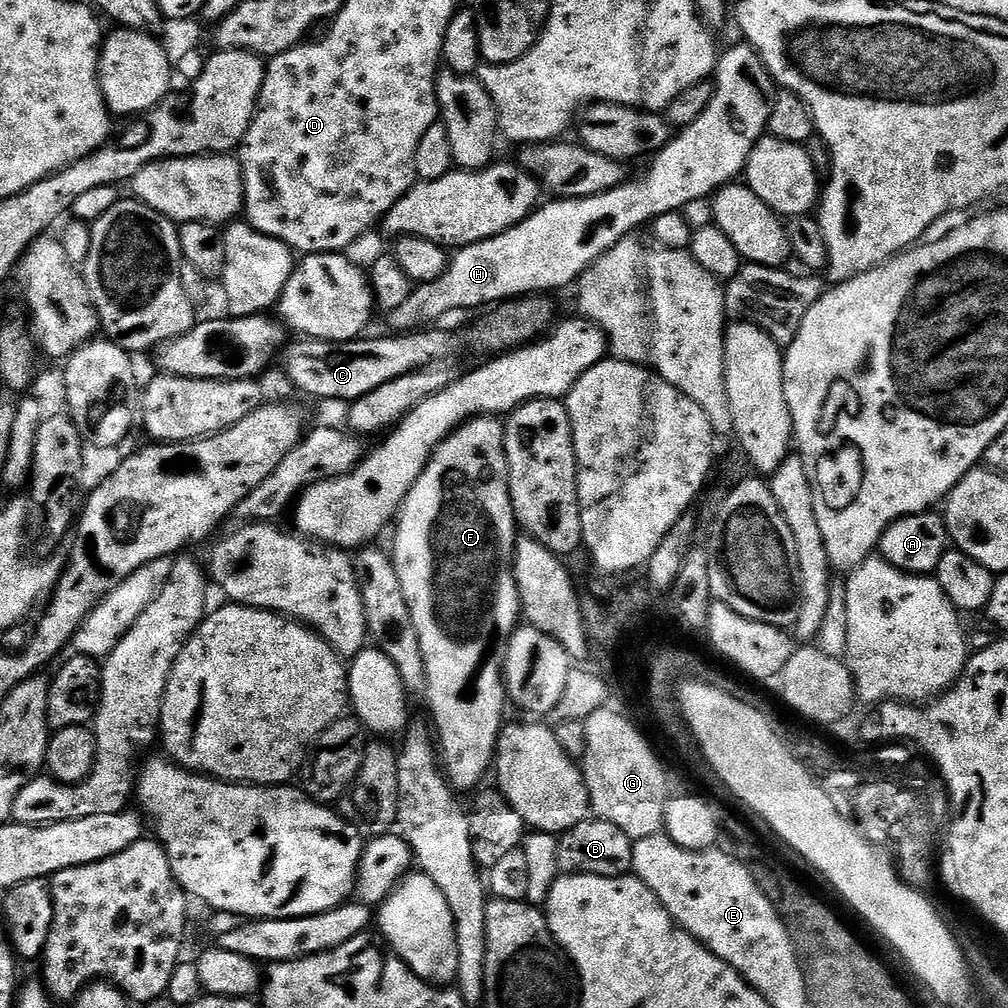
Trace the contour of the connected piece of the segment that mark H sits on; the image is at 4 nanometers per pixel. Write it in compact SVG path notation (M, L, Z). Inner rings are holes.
M731 47L727 51L726 58L721 57L717 61L717 67L714 74L715 80L718 78L716 82L716 90L712 98L709 100L706 108L701 112L700 115L697 116L696 120L693 122L692 125L686 127L681 132L681 134L679 131L679 133L673 135L671 142L669 142L667 146L663 148L663 150L655 153L651 157L651 160L649 161L649 163L651 163L650 169L642 173L640 176L636 178L635 176L631 177L630 179L624 181L617 187L614 187L606 192L600 192L596 196L553 199L556 201L548 205L547 203L545 203L544 205L541 205L540 207L536 208L533 214L526 217L526 219L517 222L517 224L513 226L513 228L506 229L504 233L500 233L496 237L486 238L484 241L480 241L477 244L467 245L465 246L465 248L459 249L459 251L457 251L455 255L453 255L451 259L449 259L448 269L444 271L444 273L442 274L442 278L438 278L432 284L421 284L419 286L413 287L406 300L402 302L402 304L398 306L397 309L394 309L390 312L390 318L392 318L392 324L394 327L396 327L396 330L416 330L419 329L421 326L431 325L428 324L431 322L431 320L436 320L439 318L439 316L446 315L447 312L456 312L459 310L459 308L481 307L480 309L483 309L485 306L495 306L499 304L501 300L511 300L513 298L519 298L525 295L533 295L534 293L542 294L550 290L562 288L570 283L572 283L573 285L579 279L580 275L590 267L590 265L596 264L597 261L599 261L601 257L606 255L606 253L608 253L610 249L613 249L618 242L627 239L633 233L631 232L632 230L646 223L646 225L649 225L650 223L653 223L658 217L666 215L667 213L681 211L682 209L685 209L684 206L694 203L695 200L700 200L708 195L708 197L711 197L721 188L727 187L728 184L733 183L739 177L737 175L739 173L741 175L747 169L749 156L753 152L753 148L757 144L757 142L761 139L763 135L765 135L765 132L767 131L768 127L768 120L771 116L770 102L768 102L767 104L762 104L762 108L760 108L760 110L754 110L754 108L756 108L756 104L754 104L754 102L756 102L756 100L760 98L760 94L764 92L762 88L767 85L766 81L771 79L771 76L768 73L768 69L766 68L765 70L760 70L761 66L758 66L759 62L738 62L738 60L740 60L740 58L738 58L738 56L740 56L740 52L742 52L742 50L736 50L735 48ZM598 226L600 226L598 233L595 234L594 240L590 240L589 236L592 230Z

